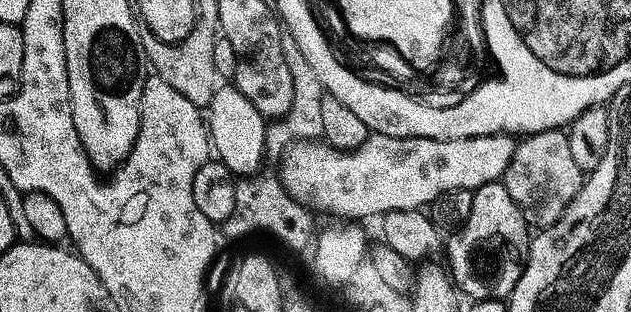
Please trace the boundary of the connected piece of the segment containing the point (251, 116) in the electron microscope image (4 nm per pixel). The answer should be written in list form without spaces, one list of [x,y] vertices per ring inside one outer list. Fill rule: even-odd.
[[[236,86],[218,87],[215,98],[207,109],[207,127],[212,151],[237,178],[256,177],[262,171],[261,163],[267,160],[265,147],[267,121]]]

